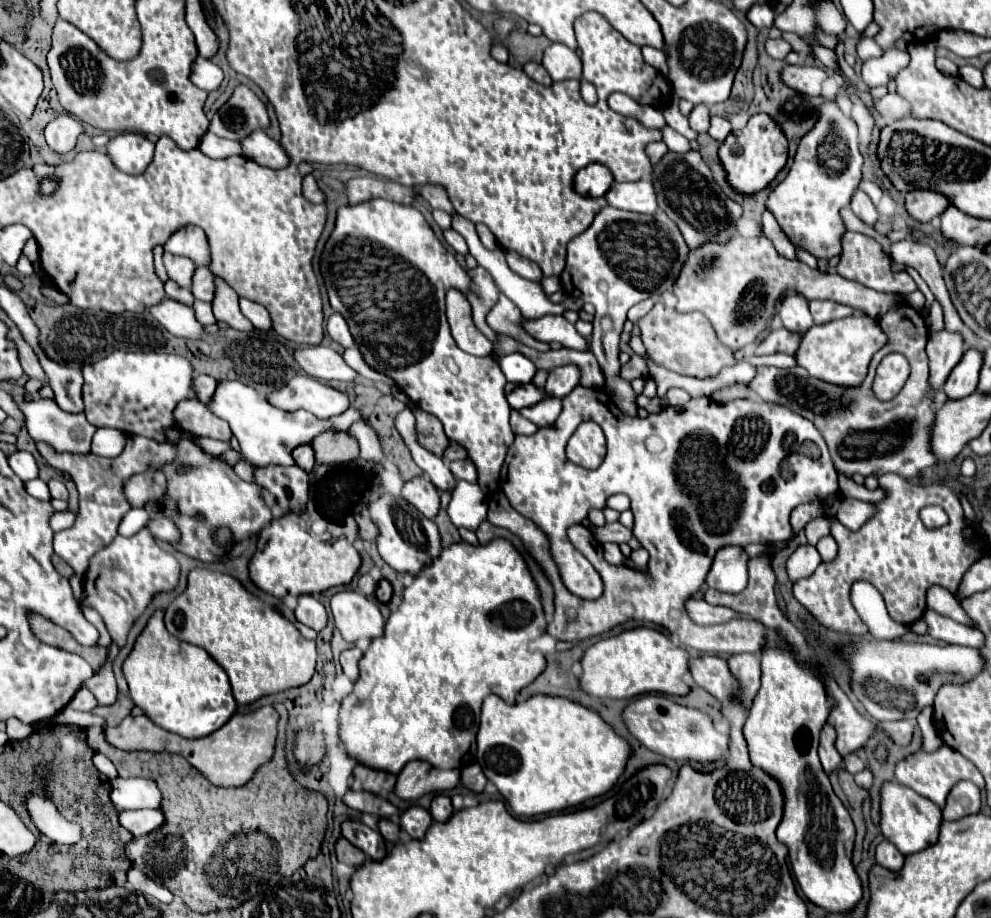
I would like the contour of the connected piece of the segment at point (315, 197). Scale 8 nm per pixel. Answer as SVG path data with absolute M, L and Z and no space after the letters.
M312 175L304 177L304 187L302 189L304 189L306 199L310 199L312 203L324 203L326 201L326 195L320 191L320 187L318 187L318 183Z

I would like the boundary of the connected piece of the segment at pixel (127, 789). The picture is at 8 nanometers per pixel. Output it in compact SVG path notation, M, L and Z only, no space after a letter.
M130 777L112 779L112 803L118 811L124 809L158 809L162 801L162 793L152 779L142 777Z

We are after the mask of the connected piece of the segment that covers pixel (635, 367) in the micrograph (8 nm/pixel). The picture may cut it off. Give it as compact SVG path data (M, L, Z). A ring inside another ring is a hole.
M638 355L630 357L630 361L628 361L626 365L622 365L622 369L620 369L620 377L626 379L626 381L632 381L632 379L636 379L636 377L646 379L646 377L648 377L648 367L646 367L644 359L638 357Z

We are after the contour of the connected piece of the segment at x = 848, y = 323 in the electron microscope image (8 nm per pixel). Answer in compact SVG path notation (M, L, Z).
M856 313L846 319L836 319L824 325L814 325L802 337L800 349L796 353L796 361L810 375L824 379L826 383L836 383L842 387L856 387L864 381L868 373L868 365L878 349L884 347L888 337L880 331L876 319Z

